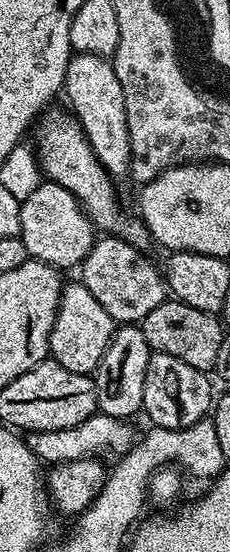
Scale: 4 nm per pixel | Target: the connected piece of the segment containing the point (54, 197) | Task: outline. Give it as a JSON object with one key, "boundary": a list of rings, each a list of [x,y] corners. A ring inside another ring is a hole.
{"boundary":[[[43,180],[36,191],[28,195],[28,199],[20,202],[18,237],[22,239],[33,260],[48,263],[59,271],[67,271],[73,265],[74,268],[81,266],[88,251],[94,246],[96,230],[70,192],[55,181]]]}

